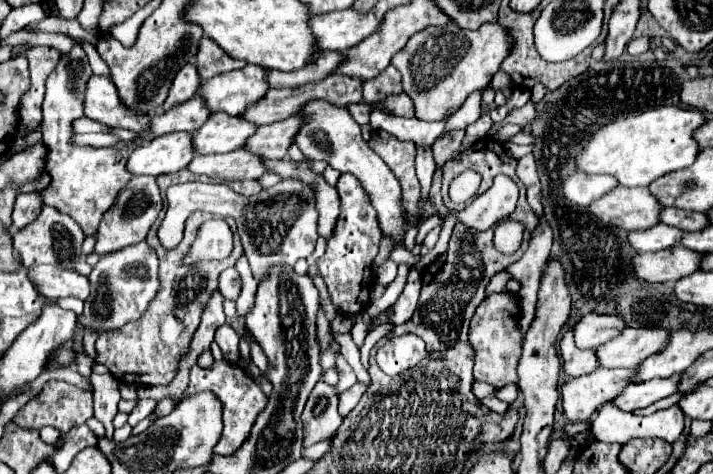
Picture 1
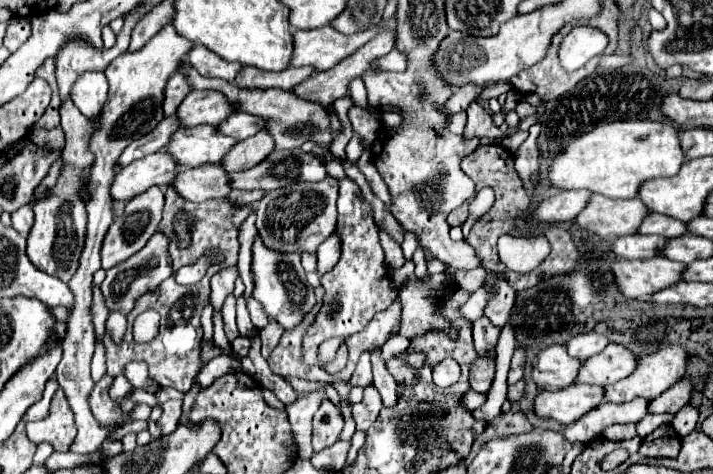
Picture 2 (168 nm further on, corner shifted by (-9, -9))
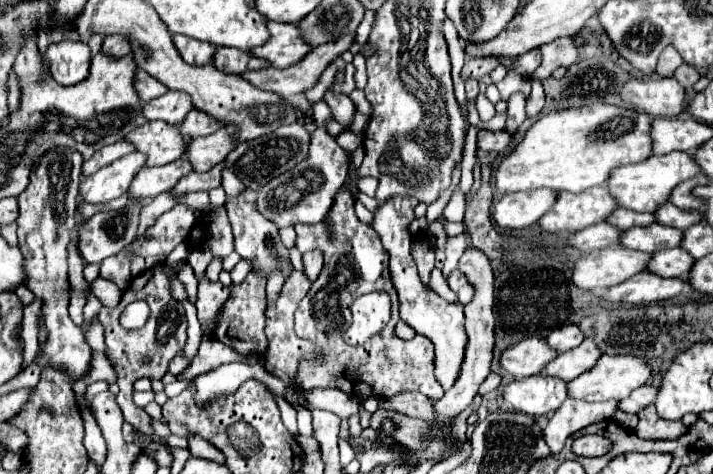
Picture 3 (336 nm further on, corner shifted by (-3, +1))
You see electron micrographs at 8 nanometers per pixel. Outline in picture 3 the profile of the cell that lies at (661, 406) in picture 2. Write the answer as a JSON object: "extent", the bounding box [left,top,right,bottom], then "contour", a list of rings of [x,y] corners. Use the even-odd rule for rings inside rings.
{"extent":[619,385,657,413],"contour":[[[643,385],[643,387],[635,389],[627,399],[621,399],[619,401],[619,409],[627,411],[627,413],[639,413],[647,405],[655,403],[655,397],[657,397],[657,387]]]}

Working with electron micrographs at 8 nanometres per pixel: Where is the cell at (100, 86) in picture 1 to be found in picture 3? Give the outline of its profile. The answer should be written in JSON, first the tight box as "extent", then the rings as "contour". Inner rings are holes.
{"extent":[45,41,91,85],"contour":[[[83,41],[51,43],[45,51],[51,65],[51,75],[61,85],[75,85],[89,75],[91,51]]]}

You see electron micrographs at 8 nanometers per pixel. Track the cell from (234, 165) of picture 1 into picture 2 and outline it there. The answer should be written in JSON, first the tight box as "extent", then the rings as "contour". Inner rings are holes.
{"extent":[173,163,231,203],"contour":[[[221,163],[185,169],[175,177],[173,187],[181,197],[197,203],[213,197],[227,197],[231,193],[229,173],[221,167]]]}

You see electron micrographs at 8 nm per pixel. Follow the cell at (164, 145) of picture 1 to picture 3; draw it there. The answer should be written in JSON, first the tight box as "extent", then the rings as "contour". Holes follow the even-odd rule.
{"extent":[77,151,145,203],"contour":[[[133,151],[119,161],[99,169],[91,177],[81,179],[77,203],[107,203],[125,195],[135,173],[145,165],[145,155]]]}

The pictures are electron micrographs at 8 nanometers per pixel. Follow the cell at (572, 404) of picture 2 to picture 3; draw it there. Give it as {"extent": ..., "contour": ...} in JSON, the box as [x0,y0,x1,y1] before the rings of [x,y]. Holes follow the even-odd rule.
{"extent":[503,375,567,417],"contour":[[[531,375],[511,381],[503,389],[503,399],[519,413],[531,417],[549,415],[567,399],[567,383],[553,377]]]}

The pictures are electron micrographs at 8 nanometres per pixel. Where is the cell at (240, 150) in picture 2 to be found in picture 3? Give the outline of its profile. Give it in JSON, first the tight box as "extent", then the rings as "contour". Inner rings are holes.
{"extent":[185,127,235,173],"contour":[[[223,127],[223,129],[219,129],[219,133],[191,139],[187,143],[185,159],[191,163],[195,173],[209,171],[217,163],[221,163],[225,159],[225,155],[229,155],[229,151],[235,147],[235,141],[231,137],[233,137],[233,129]]]}

